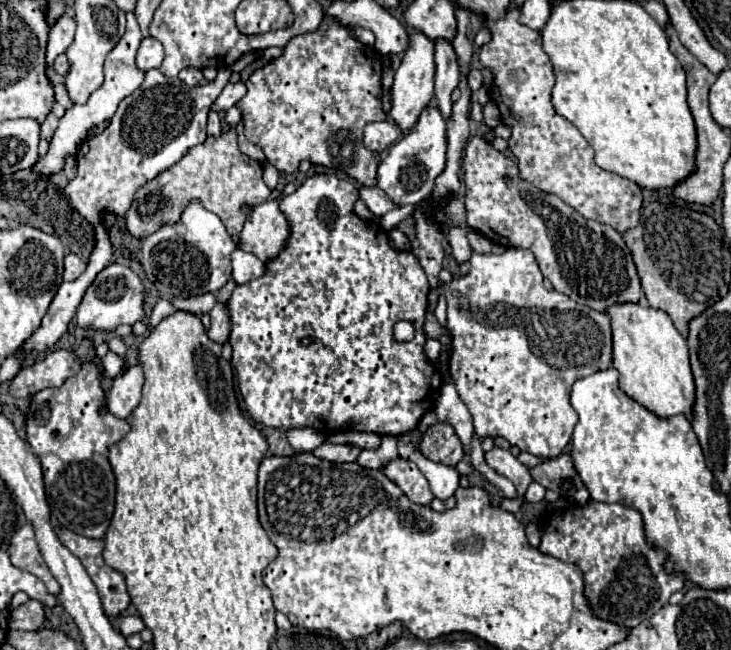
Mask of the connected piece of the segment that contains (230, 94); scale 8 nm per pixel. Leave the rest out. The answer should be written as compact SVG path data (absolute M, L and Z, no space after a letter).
M244 82L226 84L224 90L222 90L222 94L216 98L212 110L218 110L218 112L220 112L220 110L228 110L228 108L232 108L234 104L238 104L238 102L244 98L244 94L246 94L246 84L244 84Z

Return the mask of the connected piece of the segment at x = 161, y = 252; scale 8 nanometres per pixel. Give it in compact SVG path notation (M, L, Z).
M192 202L184 208L178 224L162 226L144 240L140 262L146 278L160 292L182 292L182 296L216 294L230 280L230 254L234 250L236 242L230 238L220 218L214 212L204 210L198 202Z

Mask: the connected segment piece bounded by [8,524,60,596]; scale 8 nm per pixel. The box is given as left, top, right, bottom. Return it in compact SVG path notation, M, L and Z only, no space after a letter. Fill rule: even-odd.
M24 524L22 528L18 528L14 532L14 536L10 540L10 546L8 546L8 554L10 554L10 560L16 568L38 576L46 584L50 594L54 594L54 596L60 594L58 582L50 574L40 550L38 550L38 542L36 542L36 536L34 536L34 526Z

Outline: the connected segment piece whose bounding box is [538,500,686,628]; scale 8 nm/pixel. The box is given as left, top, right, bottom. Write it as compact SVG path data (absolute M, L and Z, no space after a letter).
M588 500L586 506L566 508L560 516L552 516L552 522L542 536L540 552L554 556L562 562L574 562L584 572L584 594L596 612L598 618L624 624L628 628L638 626L642 620L654 616L670 598L672 592L678 592L686 584L686 574L682 572L666 572L666 552L650 546L644 536L642 514L634 508L622 504L604 504L596 500Z

